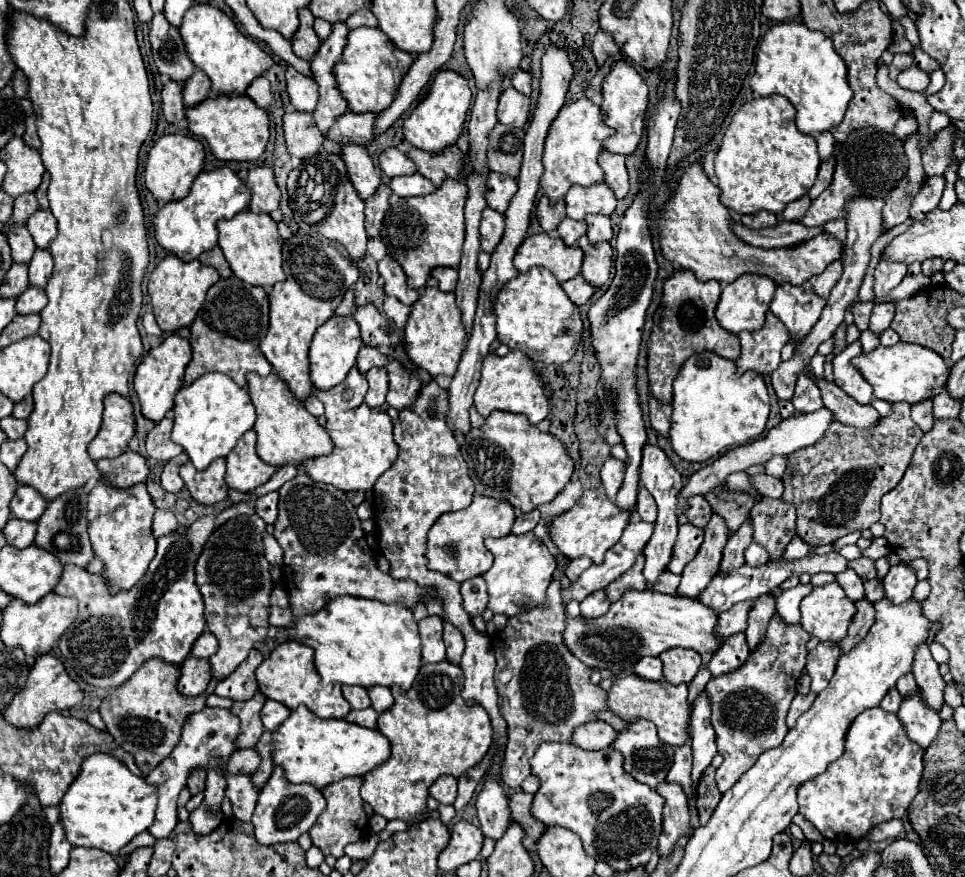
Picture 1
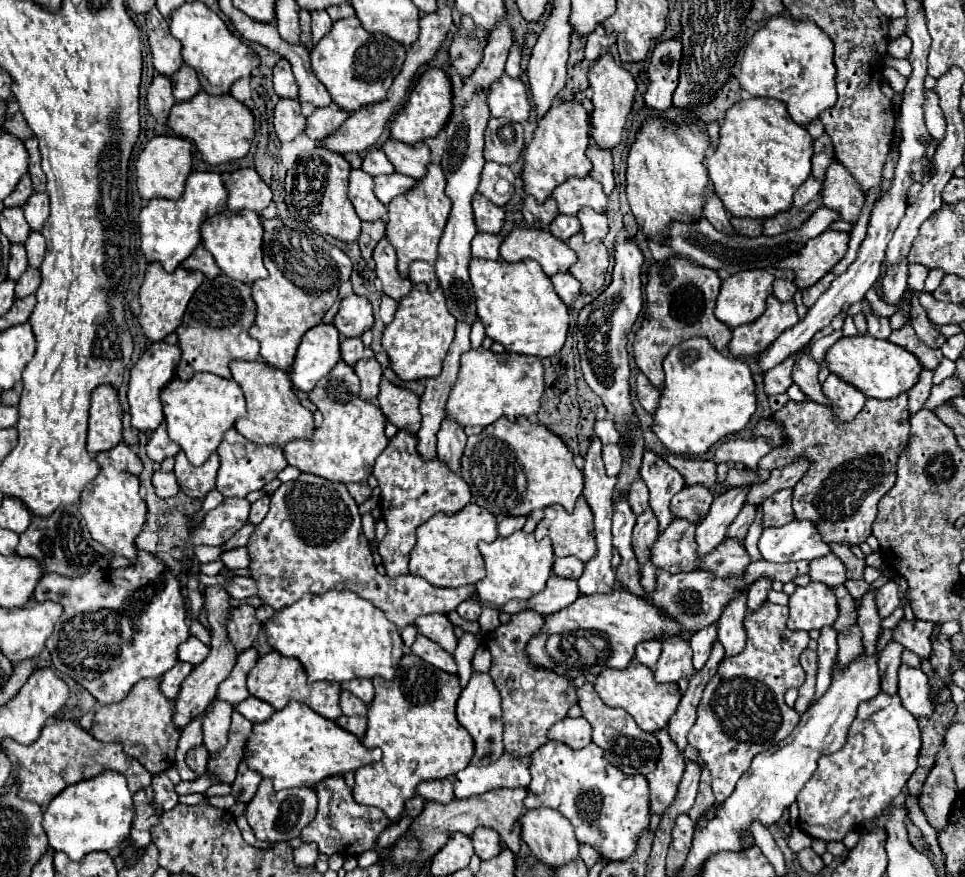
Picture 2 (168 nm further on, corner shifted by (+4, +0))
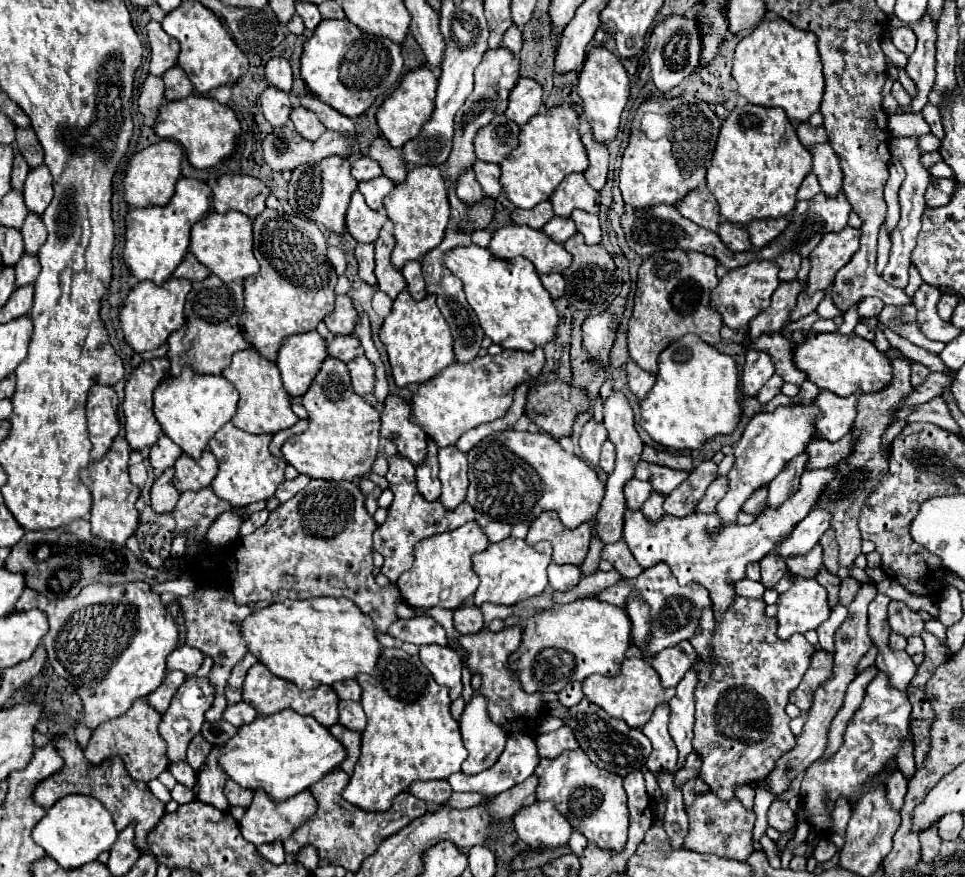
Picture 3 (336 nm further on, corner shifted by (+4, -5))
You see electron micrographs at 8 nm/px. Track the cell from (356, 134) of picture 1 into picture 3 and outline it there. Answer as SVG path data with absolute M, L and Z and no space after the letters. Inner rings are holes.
M296 106L290 114L290 120L292 120L296 132L306 140L316 140L326 130L324 124L316 118L316 114L308 112L308 108L304 108L304 106Z

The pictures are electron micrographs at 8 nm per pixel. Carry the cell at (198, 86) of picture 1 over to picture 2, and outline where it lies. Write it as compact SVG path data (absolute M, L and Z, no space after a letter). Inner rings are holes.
M182 65L176 71L176 75L172 75L172 83L174 83L174 97L176 97L176 101L188 101L188 99L192 99L200 91L198 75L188 65Z

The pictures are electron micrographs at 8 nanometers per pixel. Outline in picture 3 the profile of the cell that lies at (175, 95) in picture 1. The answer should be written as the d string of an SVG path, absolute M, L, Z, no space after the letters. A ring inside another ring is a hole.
M148 76L142 84L140 96L138 96L138 110L142 112L142 116L150 116L156 118L158 116L158 108L164 104L164 82L158 76Z

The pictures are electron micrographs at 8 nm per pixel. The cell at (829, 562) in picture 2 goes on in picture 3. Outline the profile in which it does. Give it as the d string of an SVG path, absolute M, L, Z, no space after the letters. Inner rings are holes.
M816 544L810 554L800 554L800 558L788 558L786 562L788 570L796 576L804 576L804 578L814 578L818 568L822 566L822 546Z

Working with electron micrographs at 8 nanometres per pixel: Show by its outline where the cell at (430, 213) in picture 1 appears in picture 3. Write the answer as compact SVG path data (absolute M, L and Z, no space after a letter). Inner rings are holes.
M436 166L412 168L406 180L396 184L388 198L384 198L384 208L394 224L392 234L396 238L396 246L392 250L392 264L400 270L406 262L428 254L444 238L444 230L450 222L450 204L446 196L446 182L442 180L440 170Z

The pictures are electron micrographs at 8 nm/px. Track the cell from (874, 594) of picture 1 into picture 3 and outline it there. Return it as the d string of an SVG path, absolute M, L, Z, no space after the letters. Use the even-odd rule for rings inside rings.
M844 578L842 582L840 582L840 594L838 594L838 602L840 604L844 604L844 606L848 606L850 602L852 602L852 598L856 596L856 592L858 592L858 582L854 580L854 578Z

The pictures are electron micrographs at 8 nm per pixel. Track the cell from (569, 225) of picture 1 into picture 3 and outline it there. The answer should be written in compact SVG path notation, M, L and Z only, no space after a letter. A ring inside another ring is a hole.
M554 216L548 224L544 224L542 230L546 236L550 236L558 244L564 244L572 234L576 234L576 226L572 218L560 218L560 216Z

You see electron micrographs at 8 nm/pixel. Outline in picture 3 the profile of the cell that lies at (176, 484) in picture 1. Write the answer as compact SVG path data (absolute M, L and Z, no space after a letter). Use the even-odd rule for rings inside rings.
M168 468L162 472L160 478L156 478L154 486L152 486L152 492L150 492L150 508L158 514L166 514L166 512L172 512L176 502L178 502L178 496L180 492L174 488L172 484L172 478L174 478L174 468Z

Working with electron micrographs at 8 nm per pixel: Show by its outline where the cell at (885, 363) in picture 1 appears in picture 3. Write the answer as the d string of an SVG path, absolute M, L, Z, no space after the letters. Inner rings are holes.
M810 332L804 342L794 344L792 348L794 364L806 374L806 378L816 384L820 390L830 390L838 396L866 394L882 390L892 380L892 366L888 356L878 352L876 346L856 334L838 334L838 332Z

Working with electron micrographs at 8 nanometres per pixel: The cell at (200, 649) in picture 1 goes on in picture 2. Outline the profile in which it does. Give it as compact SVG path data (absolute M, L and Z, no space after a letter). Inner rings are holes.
M190 637L188 641L184 641L180 647L178 647L178 659L180 661L186 661L186 663L192 663L192 665L198 665L202 663L210 653L210 647L204 645L200 639L196 637Z

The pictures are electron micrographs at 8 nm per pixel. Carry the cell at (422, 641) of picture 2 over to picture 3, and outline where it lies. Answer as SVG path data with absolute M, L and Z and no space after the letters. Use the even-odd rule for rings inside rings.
M420 646L420 660L432 672L438 684L450 688L450 700L460 698L462 694L462 656L450 646Z

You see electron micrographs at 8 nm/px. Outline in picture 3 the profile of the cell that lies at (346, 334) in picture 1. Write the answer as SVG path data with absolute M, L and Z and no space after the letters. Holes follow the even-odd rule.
M316 330L284 338L276 358L284 390L290 396L302 396L318 374L326 354L326 342Z

